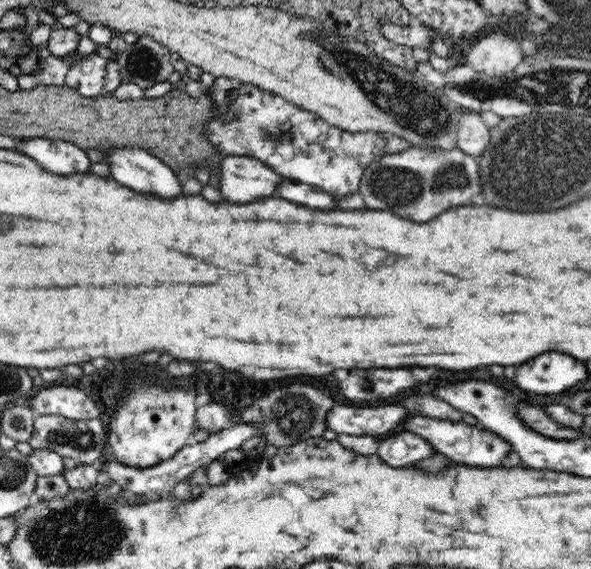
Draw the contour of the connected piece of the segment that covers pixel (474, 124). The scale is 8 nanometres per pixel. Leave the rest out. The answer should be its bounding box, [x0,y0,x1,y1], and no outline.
[457,111,490,158]

